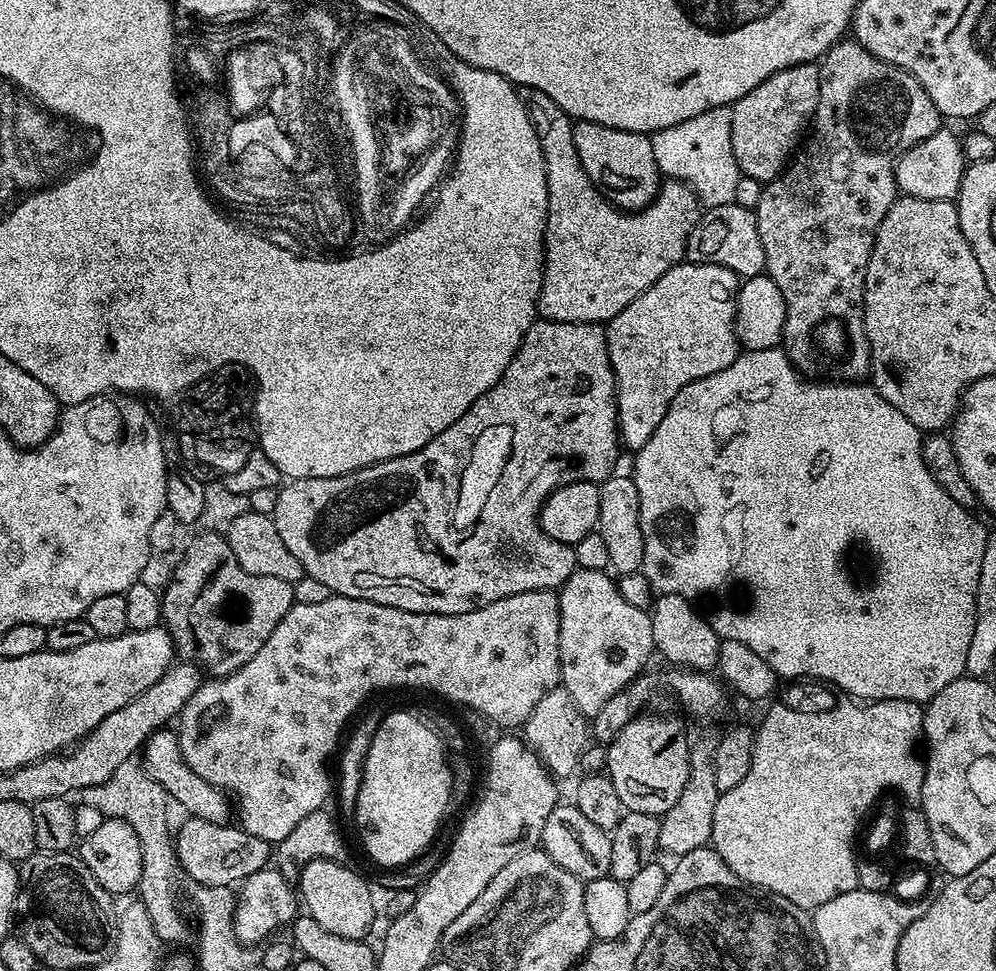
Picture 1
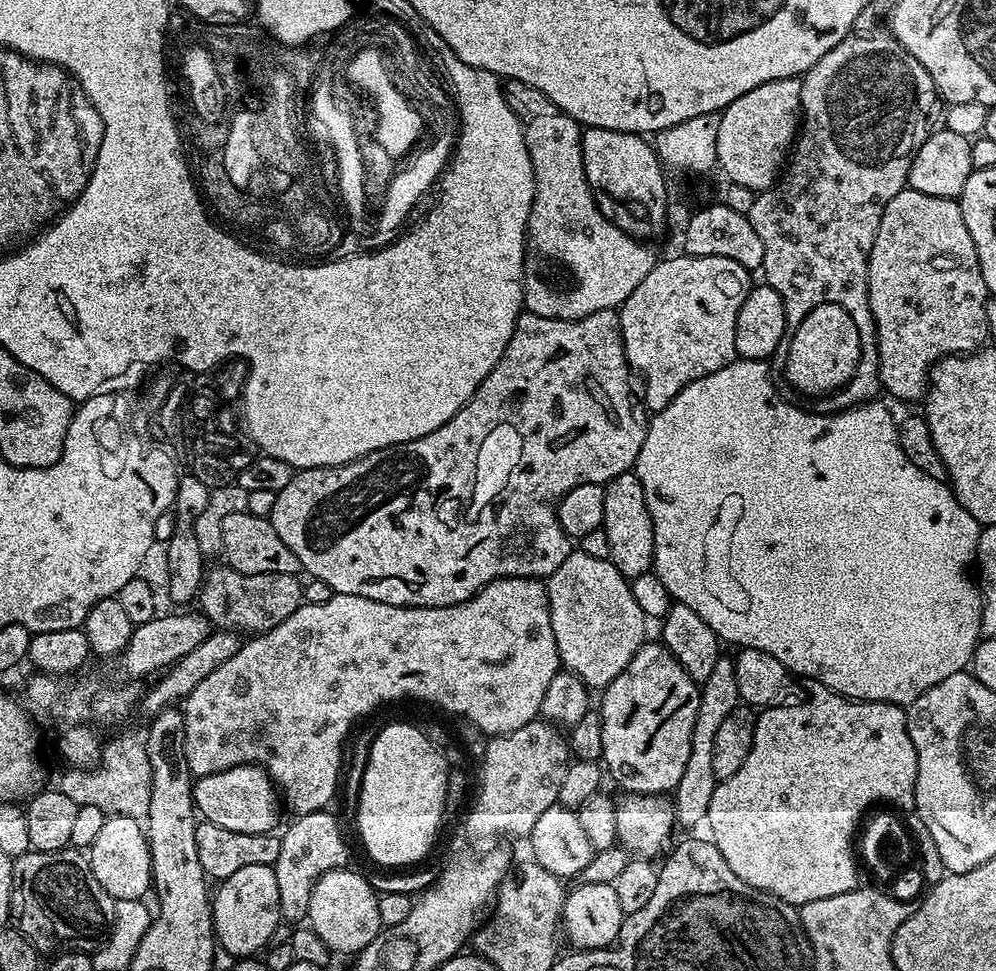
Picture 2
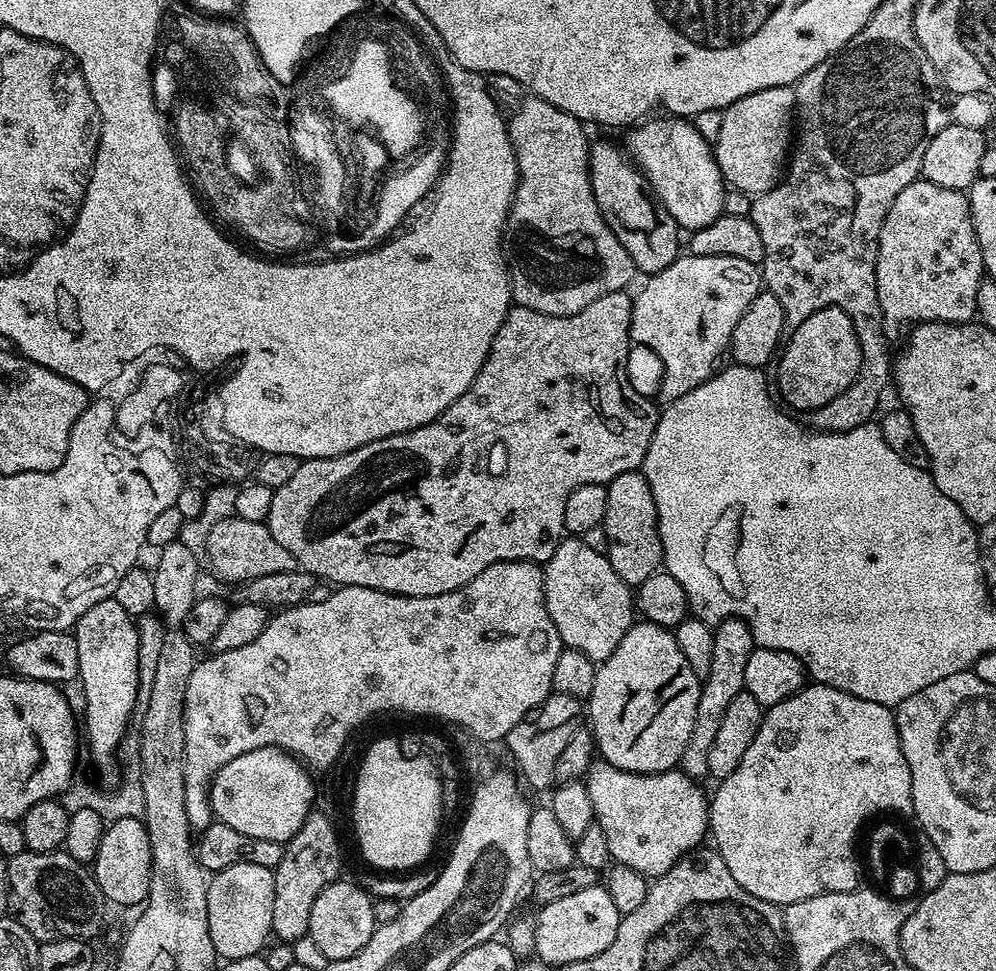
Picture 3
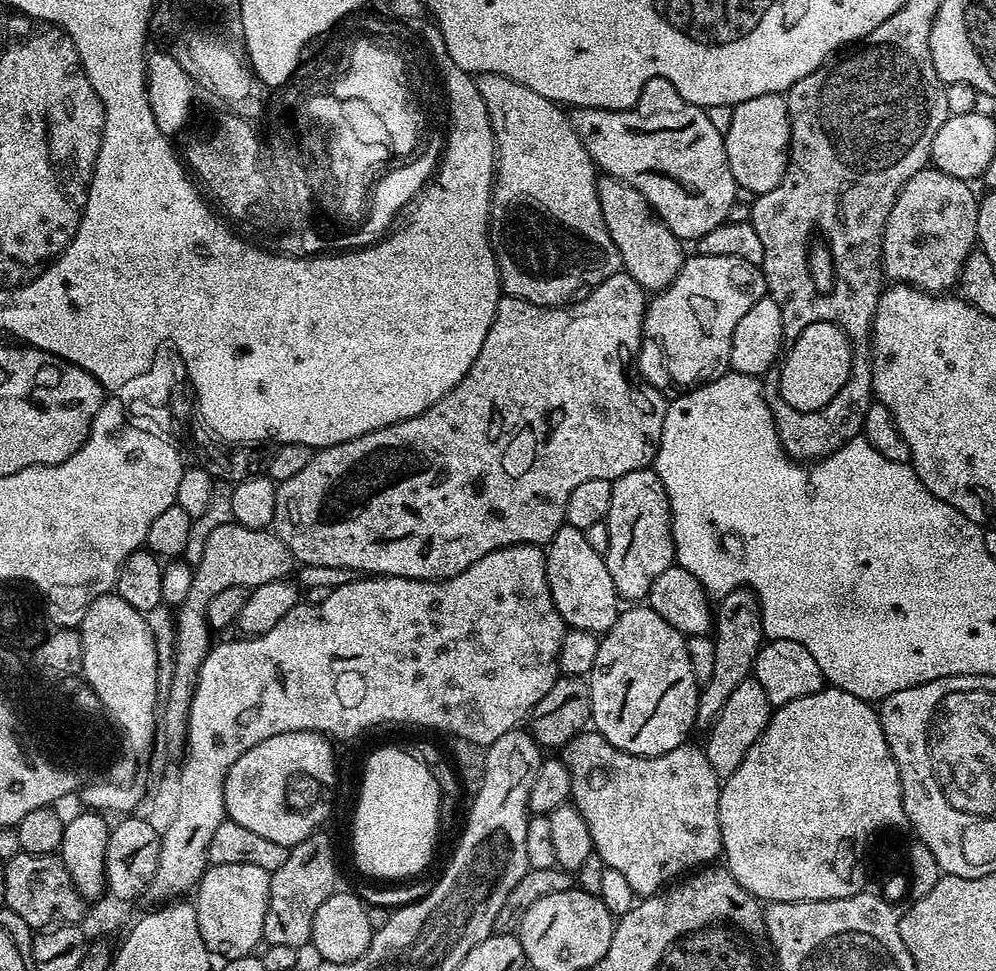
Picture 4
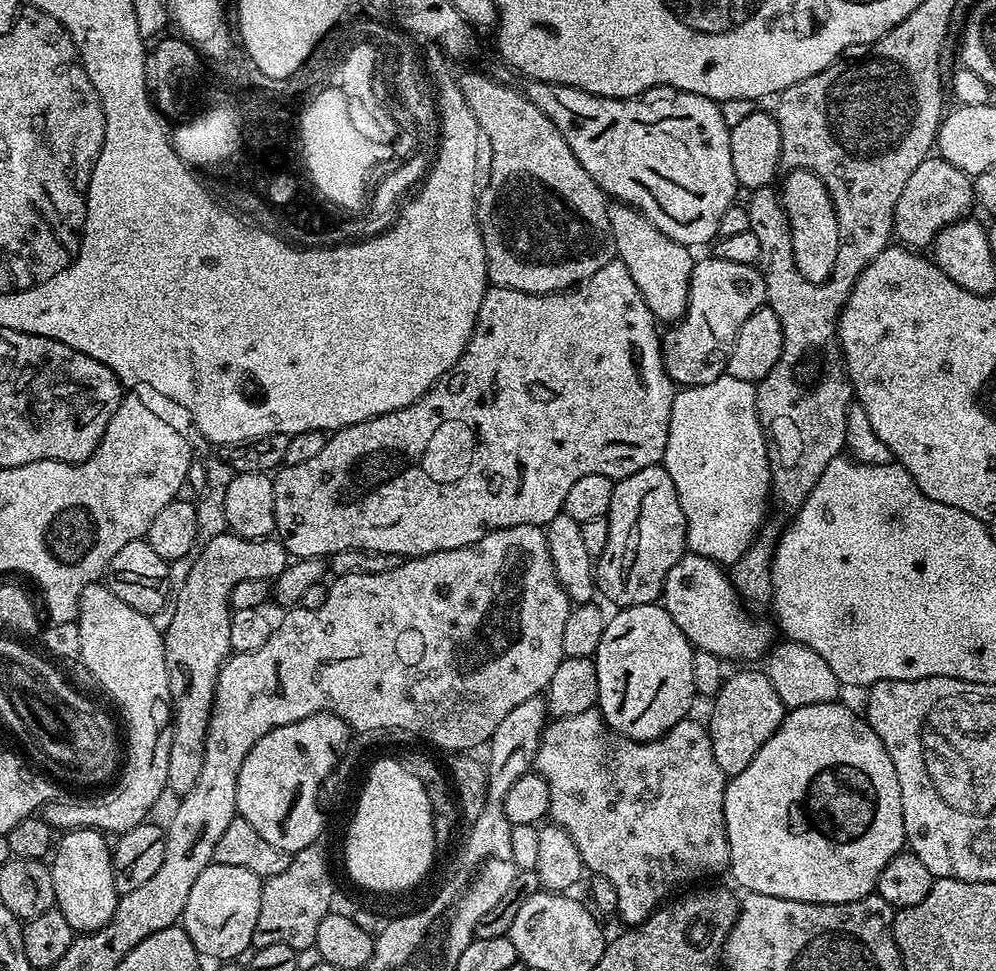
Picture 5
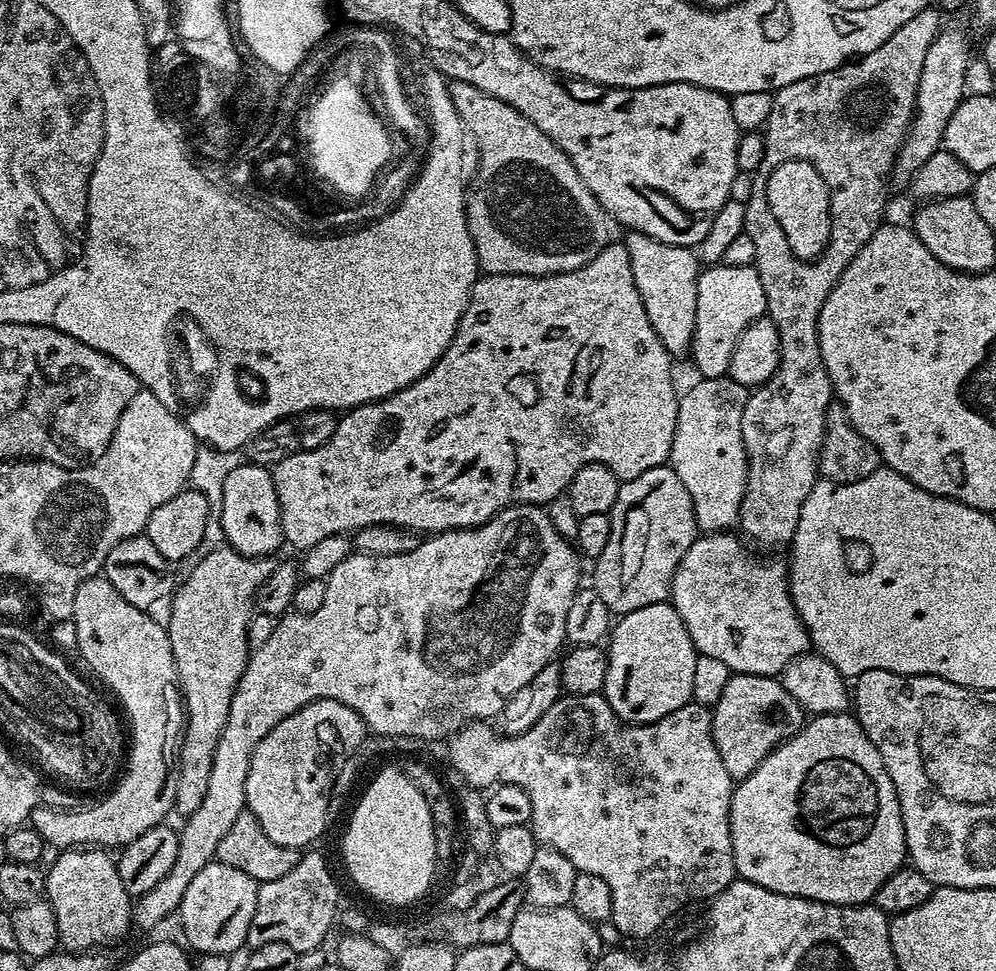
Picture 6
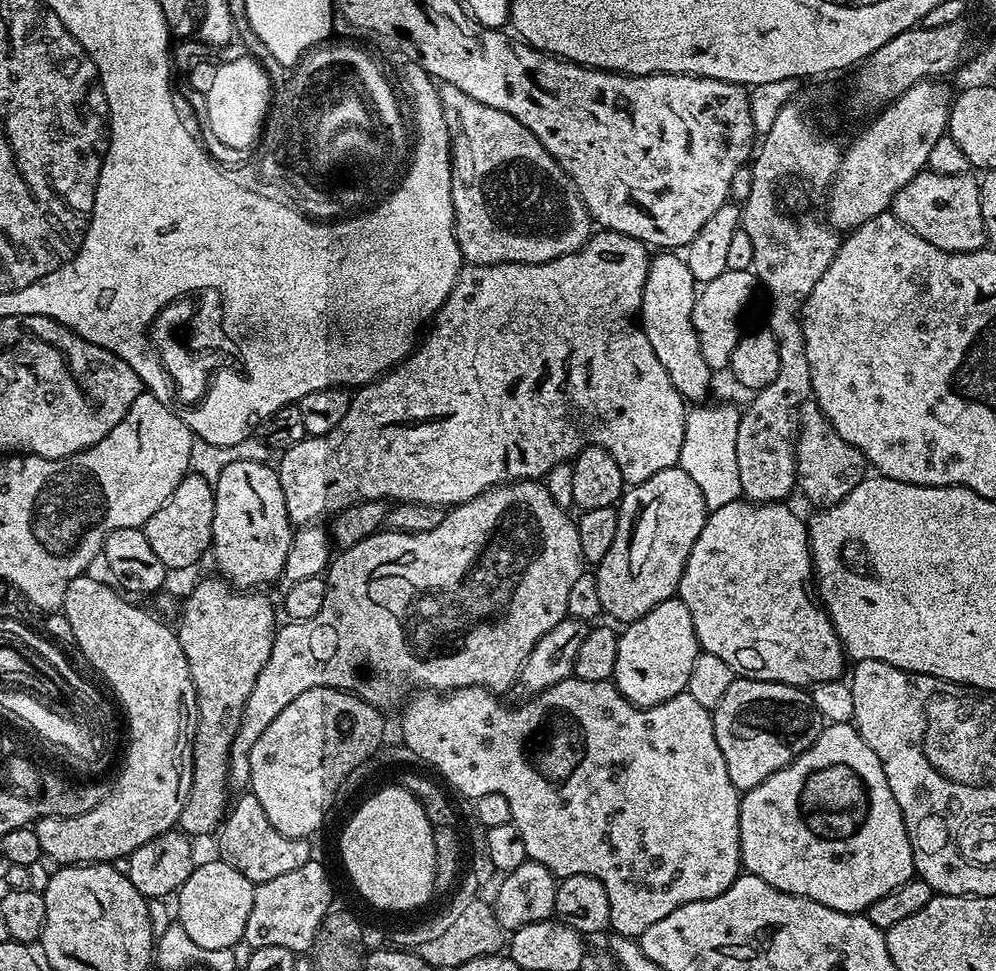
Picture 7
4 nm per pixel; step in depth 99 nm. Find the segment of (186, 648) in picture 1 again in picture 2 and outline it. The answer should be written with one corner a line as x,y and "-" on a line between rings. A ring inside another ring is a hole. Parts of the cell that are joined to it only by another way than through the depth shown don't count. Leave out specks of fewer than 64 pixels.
227,566
209,567
198,593
198,608
209,625
237,634
259,634
278,626
304,603
301,581
290,574
242,574

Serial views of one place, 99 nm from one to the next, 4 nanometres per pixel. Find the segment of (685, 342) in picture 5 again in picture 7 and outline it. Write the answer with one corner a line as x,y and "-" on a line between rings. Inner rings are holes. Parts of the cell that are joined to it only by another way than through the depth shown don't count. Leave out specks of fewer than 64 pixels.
728,270
718,274
714,282
699,289
692,321
698,334
702,358
706,358
706,366
720,370
731,365
734,346
738,346
742,335
740,323
743,322
748,307
755,302
756,292
758,293
758,281
755,272
751,270

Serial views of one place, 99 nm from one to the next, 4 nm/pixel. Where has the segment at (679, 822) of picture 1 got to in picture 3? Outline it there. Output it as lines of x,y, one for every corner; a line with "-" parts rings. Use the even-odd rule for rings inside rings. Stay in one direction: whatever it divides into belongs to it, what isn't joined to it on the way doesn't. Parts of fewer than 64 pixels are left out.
729,618
715,625
714,663
710,665
710,674
702,678
698,714
694,714
694,730
690,734
690,742
686,742
686,750
679,762
679,767
687,776
693,778
708,776
710,745
718,734
718,726
730,707
730,702
734,702
734,698
738,698
738,694
744,691
746,661
749,660
750,654
756,647
745,620

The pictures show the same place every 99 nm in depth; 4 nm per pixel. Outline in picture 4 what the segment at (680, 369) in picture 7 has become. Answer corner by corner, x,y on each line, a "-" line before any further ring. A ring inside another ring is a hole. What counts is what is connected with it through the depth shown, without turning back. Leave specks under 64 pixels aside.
607,174
597,179
596,185
602,218
606,222
606,230
610,230
610,238
614,238
614,246
618,246
620,251
623,271
628,272
634,282
642,285
645,293
655,294
668,288
684,265
685,245
672,233
670,226
660,220
650,202
646,202
646,198
634,190
634,186

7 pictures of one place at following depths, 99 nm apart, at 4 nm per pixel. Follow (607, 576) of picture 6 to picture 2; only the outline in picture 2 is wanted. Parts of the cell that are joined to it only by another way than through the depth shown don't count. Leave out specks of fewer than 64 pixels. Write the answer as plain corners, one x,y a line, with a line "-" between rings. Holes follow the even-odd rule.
635,471
618,474
618,478
604,485
604,529
610,538
612,565
624,576
635,578
652,568
654,558
654,530
650,522
650,510
646,510
642,482
638,482

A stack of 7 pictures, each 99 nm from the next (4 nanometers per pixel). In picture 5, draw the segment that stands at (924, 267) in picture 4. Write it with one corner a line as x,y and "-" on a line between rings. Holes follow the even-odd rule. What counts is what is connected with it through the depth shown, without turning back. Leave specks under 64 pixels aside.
928,155
918,170
910,174
910,179
898,198
892,219
895,239
913,250
927,249
943,228
965,219
971,213
968,211
974,208
972,182
973,177
958,170
958,166
946,162
943,156

